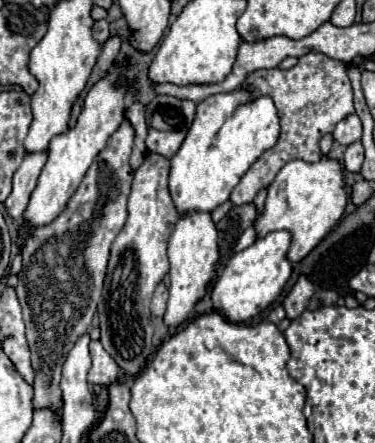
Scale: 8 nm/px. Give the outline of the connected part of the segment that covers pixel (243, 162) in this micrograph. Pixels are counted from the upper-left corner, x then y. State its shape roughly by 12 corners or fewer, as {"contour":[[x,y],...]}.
{"contour":[[207,97],[171,157],[179,215],[211,213],[279,139],[271,97]]}

